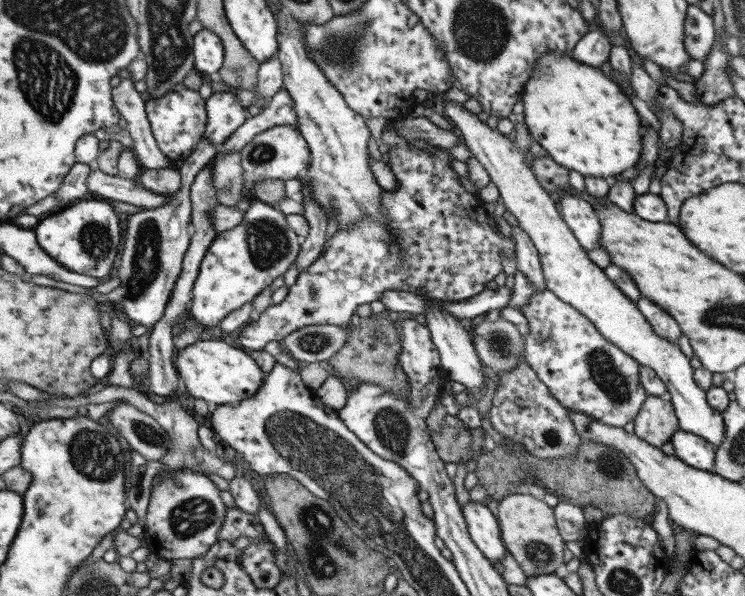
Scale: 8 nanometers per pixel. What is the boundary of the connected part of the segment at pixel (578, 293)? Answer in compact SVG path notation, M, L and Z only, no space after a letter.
M444 99L442 105L447 118L459 129L462 143L498 188L499 202L511 212L518 227L529 235L538 252L545 289L590 320L605 340L628 354L639 366L651 368L665 385L666 399L674 408L678 428L700 436L716 447L724 437L721 413L710 407L705 390L695 384L689 359L679 351L677 344L657 336L635 304L607 279L602 268L589 261L584 248L560 216L557 201L541 188L513 140L479 121L477 115L465 111L461 103L446 103Z

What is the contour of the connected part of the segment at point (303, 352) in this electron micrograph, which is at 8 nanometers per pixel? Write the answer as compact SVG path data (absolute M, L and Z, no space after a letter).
M313 324L287 334L280 344L284 351L300 364L321 362L331 358L348 337L345 327L331 324Z

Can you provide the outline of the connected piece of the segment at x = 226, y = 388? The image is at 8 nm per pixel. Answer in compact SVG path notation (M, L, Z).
M218 338L198 340L181 350L175 350L172 361L185 393L194 399L204 400L211 407L234 406L240 400L253 396L259 390L265 375L247 352L227 345Z

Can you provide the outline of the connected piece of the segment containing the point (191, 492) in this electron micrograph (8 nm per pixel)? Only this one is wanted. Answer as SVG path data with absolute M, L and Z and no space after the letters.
M193 471L171 473L165 480L154 477L145 512L145 541L148 553L165 560L199 559L217 541L225 517L225 506L209 477Z

